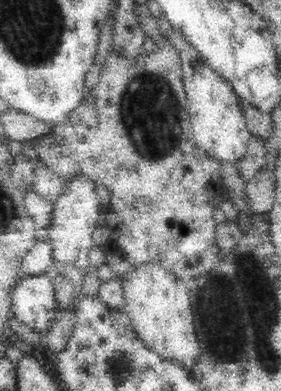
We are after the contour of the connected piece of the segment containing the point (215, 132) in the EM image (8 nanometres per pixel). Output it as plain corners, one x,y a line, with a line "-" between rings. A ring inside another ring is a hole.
164,16
156,19
156,23
161,33
167,35
169,41
174,44
180,54
184,90
186,90
188,99
186,111
195,143
209,155
212,161
219,163
219,165
232,163
237,166
244,163
247,145
252,134
247,129
247,122
236,93
231,89
230,84
222,80
222,76
212,70
208,64
202,62
198,51
188,44
184,36
172,30
170,22

